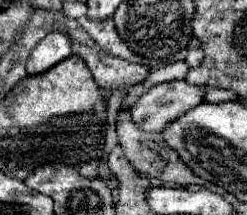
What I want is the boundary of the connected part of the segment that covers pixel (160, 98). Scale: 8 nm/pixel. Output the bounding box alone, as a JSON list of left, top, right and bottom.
[128,80,204,132]

